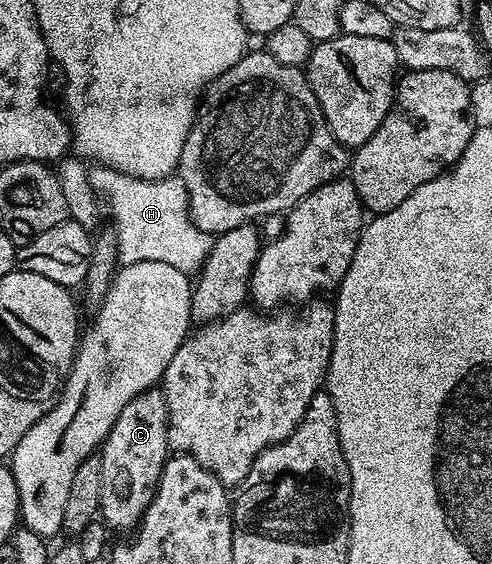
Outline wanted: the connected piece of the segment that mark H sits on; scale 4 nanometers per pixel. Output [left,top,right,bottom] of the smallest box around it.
[107,171,212,274]

